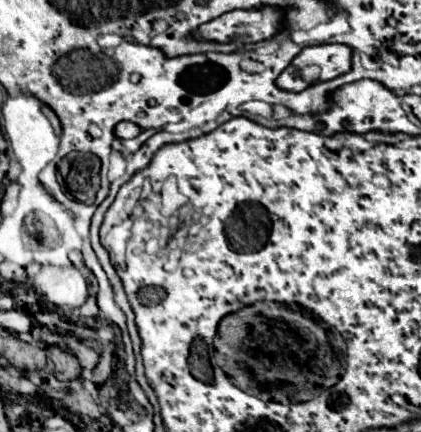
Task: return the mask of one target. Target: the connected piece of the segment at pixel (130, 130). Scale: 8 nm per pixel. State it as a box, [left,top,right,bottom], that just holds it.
[115,122,141,140]

